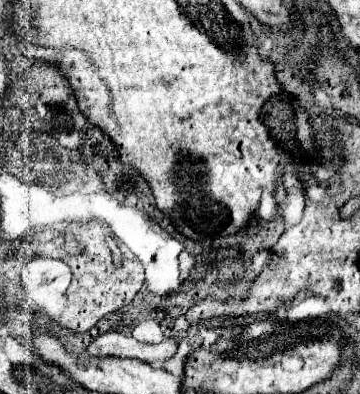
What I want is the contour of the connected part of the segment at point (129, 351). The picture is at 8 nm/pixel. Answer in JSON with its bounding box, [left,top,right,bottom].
[88,331,178,363]

